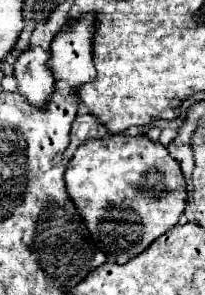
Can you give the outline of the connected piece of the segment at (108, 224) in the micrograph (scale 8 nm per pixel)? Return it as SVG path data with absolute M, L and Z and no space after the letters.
M114 134L110 138L84 142L74 152L64 180L68 194L80 210L80 216L92 238L98 242L98 248L116 264L126 264L128 260L144 252L156 238L176 226L186 204L186 182L178 162L168 154L166 146L152 142L144 134Z

